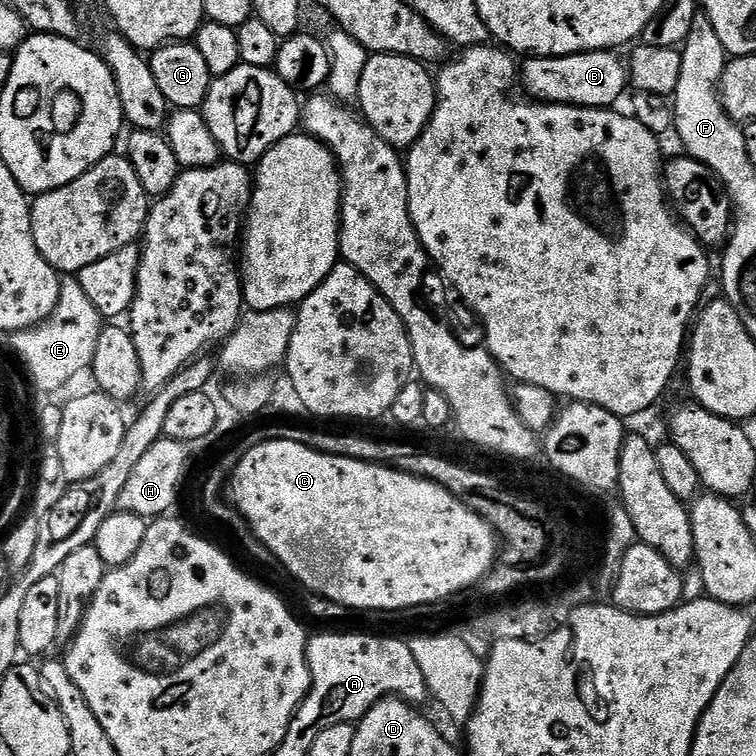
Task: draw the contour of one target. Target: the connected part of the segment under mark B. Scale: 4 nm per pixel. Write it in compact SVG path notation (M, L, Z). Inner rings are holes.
M609 50L606 52L579 52L578 54L570 54L569 56L533 56L531 58L525 59L525 64L522 64L522 88L525 88L527 95L531 99L541 103L541 104L569 104L575 108L612 108L620 100L620 95L624 91L629 91L630 88L630 73L628 71L628 65L626 63L625 57L620 57L621 53L616 50Z

